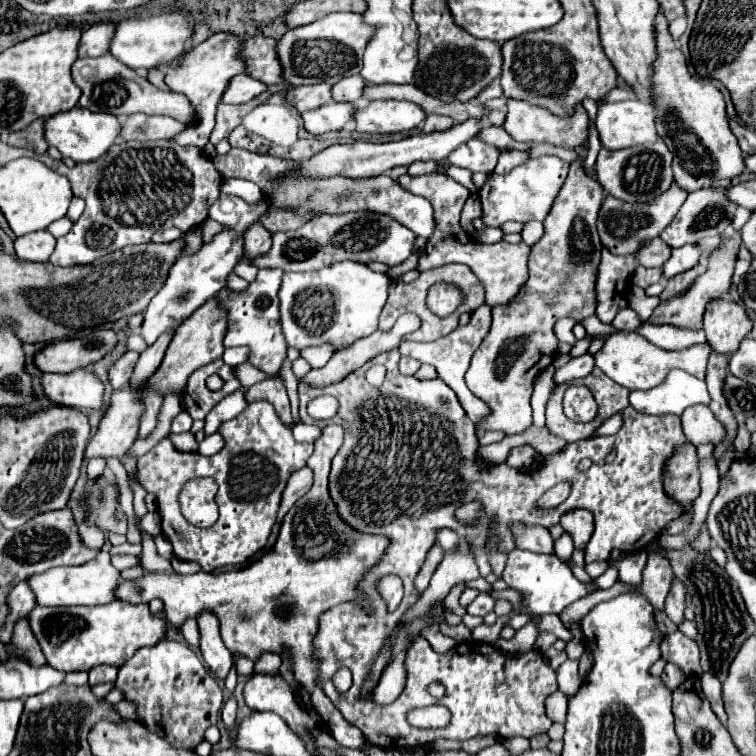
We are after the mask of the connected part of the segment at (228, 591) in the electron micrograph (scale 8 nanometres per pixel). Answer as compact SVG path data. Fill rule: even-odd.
M328 425L322 433L322 437L314 445L314 453L308 459L308 467L314 471L314 485L312 489L286 513L278 541L272 547L272 553L264 553L258 561L254 561L250 567L242 571L230 571L222 575L212 575L212 573L194 573L194 575L180 575L180 573L146 573L144 577L136 581L122 581L116 589L116 597L120 601L128 603L148 603L154 597L160 597L166 607L166 619L180 627L186 617L194 617L196 611L208 607L208 611L216 611L220 615L220 635L224 645L232 655L244 655L252 661L258 659L260 653L264 651L276 651L280 653L284 645L292 647L292 661L294 661L294 675L300 681L300 685L310 693L312 705L326 723L328 731L336 739L338 745L350 747L350 749L360 749L364 745L364 735L360 735L360 729L352 723L348 723L342 713L334 713L334 703L324 695L324 691L316 685L318 677L318 663L312 657L312 635L316 633L318 627L318 615L326 611L328 607L334 607L336 603L350 601L352 597L356 603L364 605L368 609L368 601L364 595L358 591L358 581L366 573L370 565L376 565L376 559L384 553L384 547L388 545L388 539L382 535L360 535L358 531L352 531L346 523L340 523L340 517L336 515L336 505L332 503L328 495L328 471L330 471L330 461L340 449L344 439L344 429L340 425Z

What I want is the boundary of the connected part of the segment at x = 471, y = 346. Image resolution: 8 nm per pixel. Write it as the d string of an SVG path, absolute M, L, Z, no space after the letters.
M484 303L484 305L480 305L480 307L472 313L470 323L468 323L466 327L458 327L458 329L454 329L450 335L446 335L446 337L442 337L442 339L438 339L438 341L432 341L432 343L402 341L400 347L398 347L398 351L400 351L402 355L412 357L412 359L418 359L420 363L430 363L430 365L434 365L436 371L438 371L438 375L440 375L440 379L444 379L444 381L456 391L456 395L458 395L458 399L460 399L464 411L468 413L468 417L470 417L472 421L476 421L476 419L488 415L488 407L484 407L484 403L480 403L480 399L476 399L476 395L470 393L470 389L468 389L466 383L464 383L464 373L466 373L466 363L470 363L470 357L472 357L474 351L480 347L482 339L488 335L490 321L492 321L492 317L490 317L490 307Z

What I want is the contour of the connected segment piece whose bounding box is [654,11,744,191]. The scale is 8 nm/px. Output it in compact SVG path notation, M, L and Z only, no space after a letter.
M664 11L656 17L656 121L664 127L658 131L674 155L674 181L684 191L708 187L718 179L732 179L744 171L742 151L728 127L724 97L712 81L694 79L688 71L684 53L674 45L668 33Z

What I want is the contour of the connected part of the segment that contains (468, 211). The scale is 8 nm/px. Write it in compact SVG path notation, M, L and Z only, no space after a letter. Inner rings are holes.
M472 193L462 209L462 228L470 235L476 236L476 231L472 225L472 219L474 217L480 217L482 215L482 205L480 205L480 199L478 199L478 193Z

